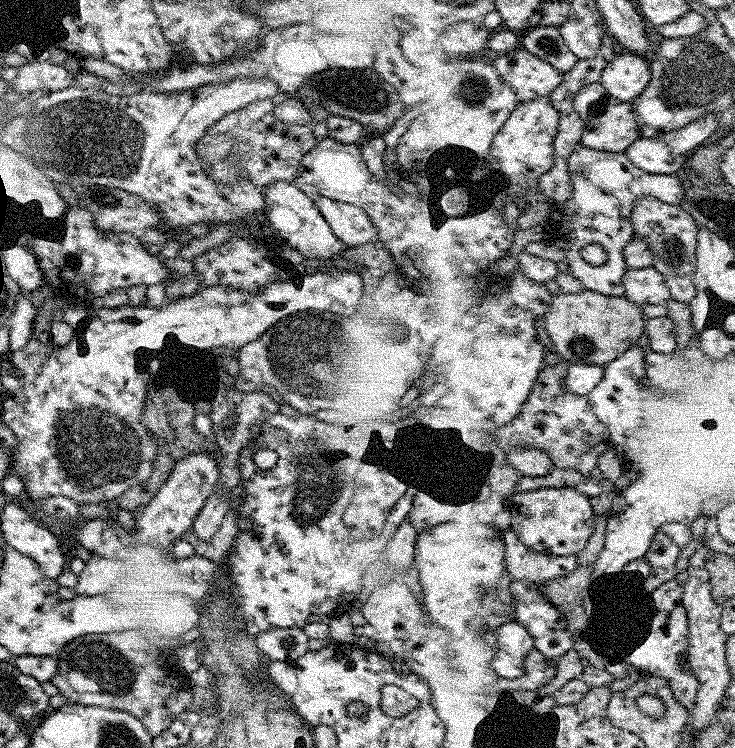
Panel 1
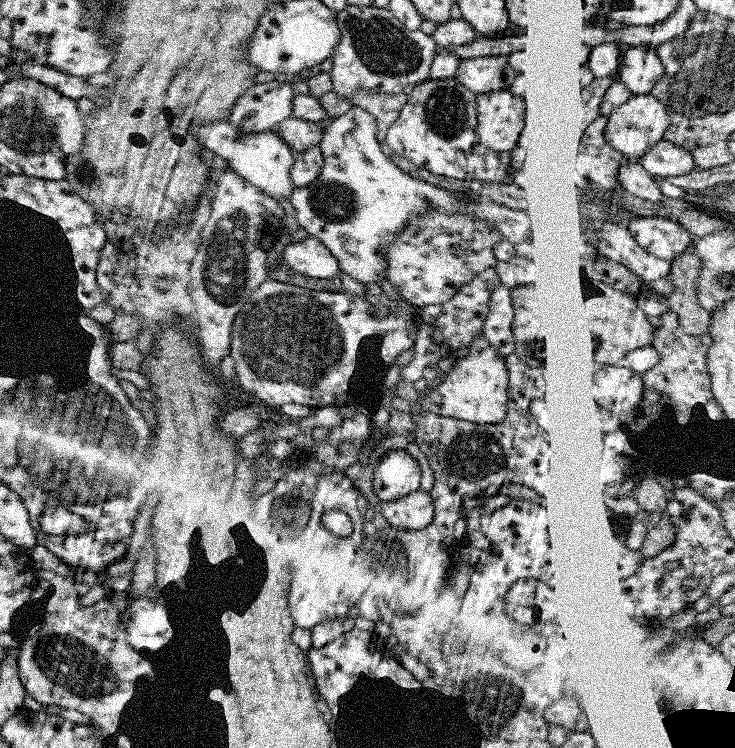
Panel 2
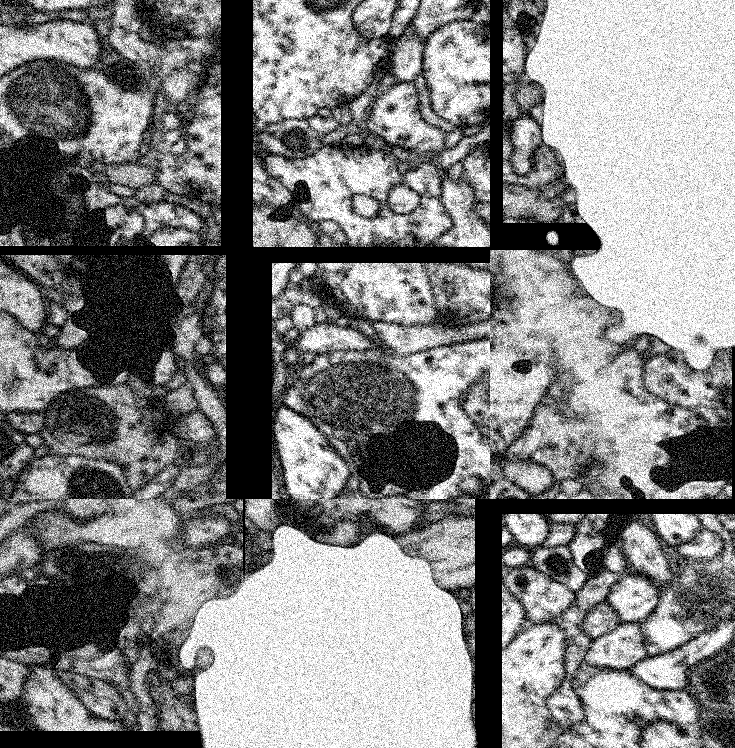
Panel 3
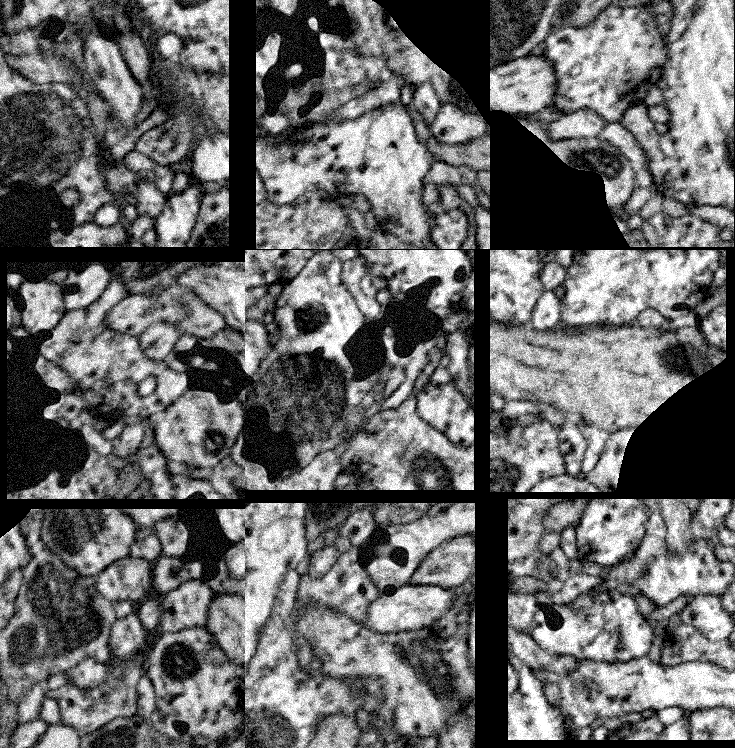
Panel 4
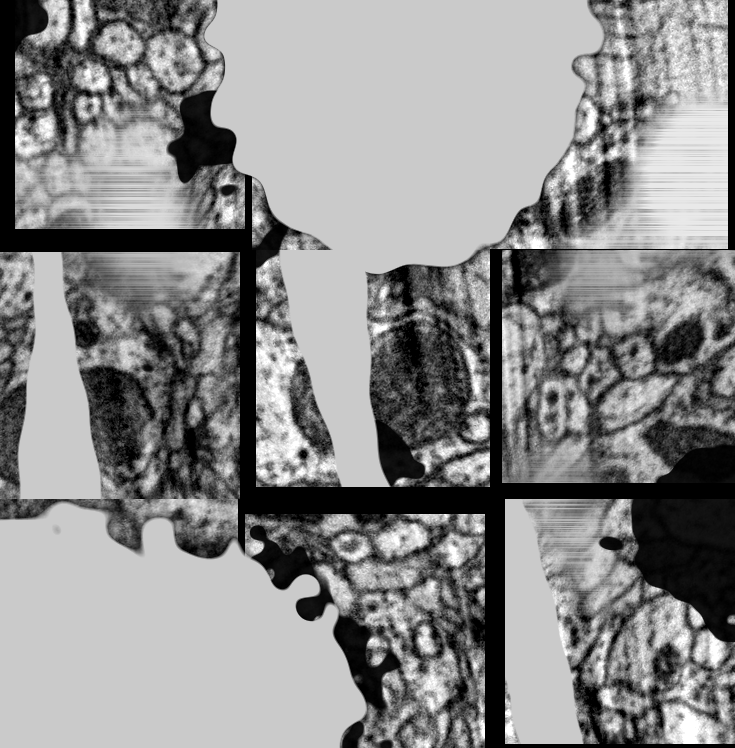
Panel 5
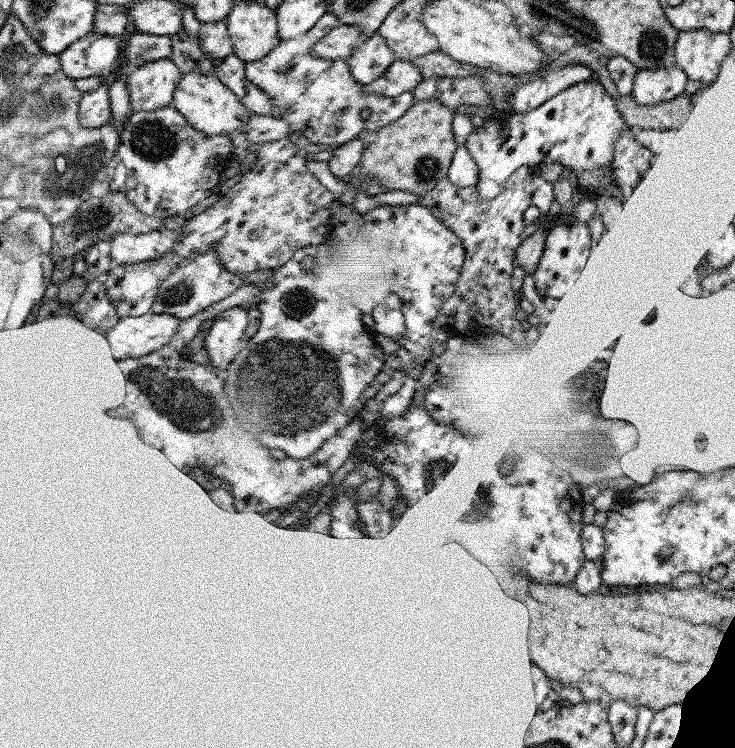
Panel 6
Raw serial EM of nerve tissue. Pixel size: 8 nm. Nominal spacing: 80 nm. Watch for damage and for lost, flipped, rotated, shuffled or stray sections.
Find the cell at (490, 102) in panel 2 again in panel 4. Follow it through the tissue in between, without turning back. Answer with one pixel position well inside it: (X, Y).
(244, 635)

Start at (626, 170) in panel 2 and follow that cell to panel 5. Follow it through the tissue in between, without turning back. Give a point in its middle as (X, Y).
(553, 561)

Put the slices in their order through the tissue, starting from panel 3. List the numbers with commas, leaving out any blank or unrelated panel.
3, 1, 4, 6, 5, 2

